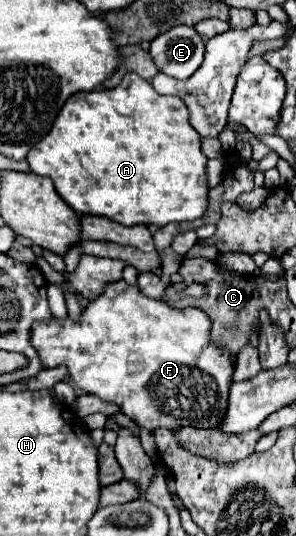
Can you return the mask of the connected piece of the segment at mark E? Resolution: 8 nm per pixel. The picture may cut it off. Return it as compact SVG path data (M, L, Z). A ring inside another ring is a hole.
M179 25L153 39L149 51L159 71L175 79L189 79L203 63L205 45L193 27Z

